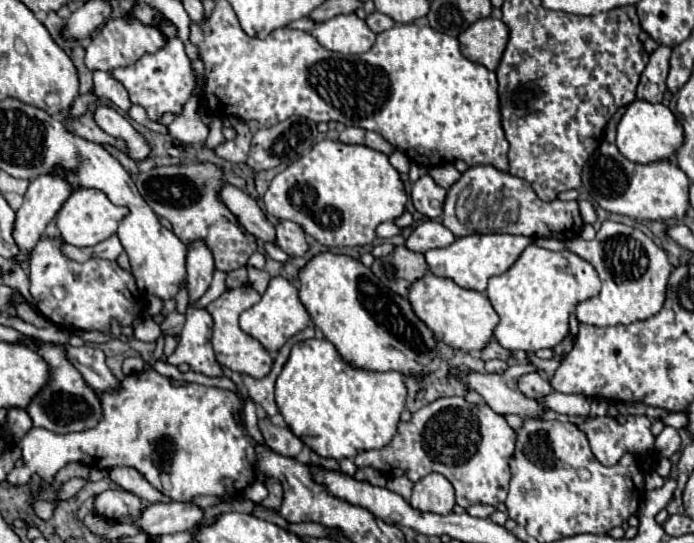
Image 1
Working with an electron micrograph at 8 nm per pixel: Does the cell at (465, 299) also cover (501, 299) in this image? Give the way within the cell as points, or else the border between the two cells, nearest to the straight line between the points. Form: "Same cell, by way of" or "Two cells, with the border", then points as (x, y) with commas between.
Two cells, with the border (485, 292), (496, 313), (500, 316), (500, 324), (494, 331), (495, 340)

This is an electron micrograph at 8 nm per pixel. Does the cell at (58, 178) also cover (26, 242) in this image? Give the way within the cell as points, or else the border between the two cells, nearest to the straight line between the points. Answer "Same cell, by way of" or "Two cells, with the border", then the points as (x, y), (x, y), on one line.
Same cell, by way of (37, 210)

